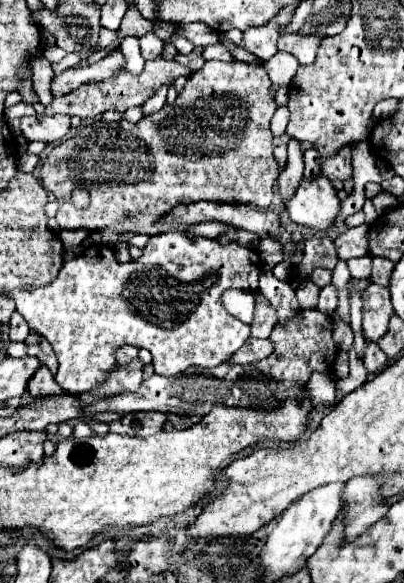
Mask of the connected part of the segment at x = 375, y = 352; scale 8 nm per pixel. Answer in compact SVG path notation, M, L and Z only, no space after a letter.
M376 343L366 345L364 367L366 367L370 373L380 373L380 371L384 371L384 369L388 367L388 357L386 357L386 353L384 353Z

